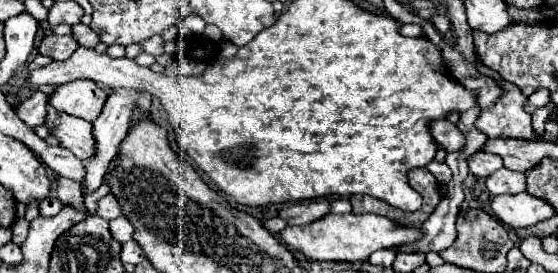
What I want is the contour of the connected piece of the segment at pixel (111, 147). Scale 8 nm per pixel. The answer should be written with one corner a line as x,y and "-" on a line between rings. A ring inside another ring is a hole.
119,88
119,90
109,90
109,98
101,110
101,116
93,122
93,138
95,138
95,154
93,158
89,158
89,162
83,162
85,166
85,182
81,182
83,188
83,196
95,192
101,184
103,184
103,174
109,168
109,162
113,160
113,156
117,154
117,146
119,142
125,138
127,130
129,130
129,120
133,114
133,108
137,106
137,98
139,98
139,90
129,90
129,88

